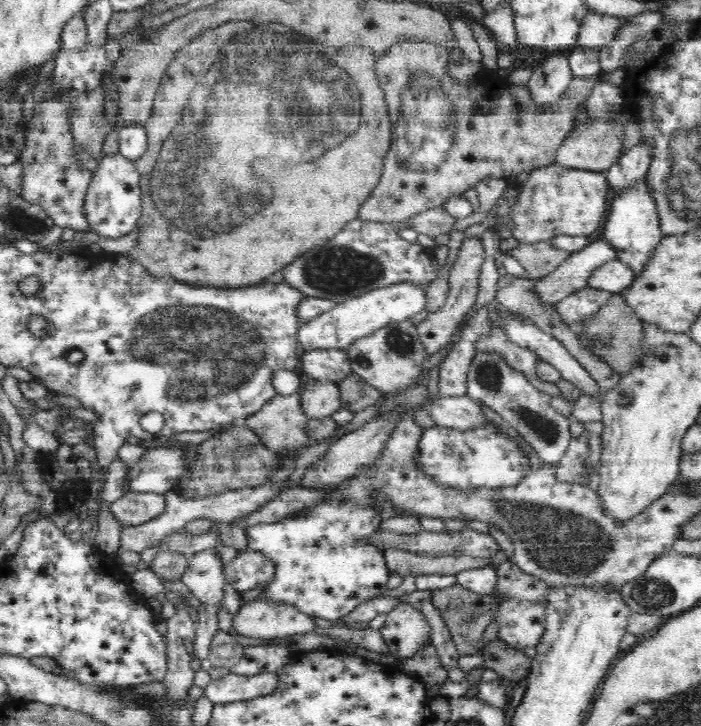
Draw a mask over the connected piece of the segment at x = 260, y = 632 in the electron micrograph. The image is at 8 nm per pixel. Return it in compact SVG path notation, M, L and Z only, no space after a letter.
M252 601L242 604L240 610L234 615L232 627L238 634L258 639L274 639L294 634L307 634L316 628L314 618L302 613L296 605L284 603L283 601Z

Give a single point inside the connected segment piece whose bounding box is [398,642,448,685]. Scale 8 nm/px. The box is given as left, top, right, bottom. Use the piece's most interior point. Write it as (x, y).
(425, 666)

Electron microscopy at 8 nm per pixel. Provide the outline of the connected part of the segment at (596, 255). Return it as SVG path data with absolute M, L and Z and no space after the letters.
M602 238L588 243L570 256L556 270L535 281L535 293L543 304L556 306L562 298L582 290L589 276L602 264L615 258L615 251Z

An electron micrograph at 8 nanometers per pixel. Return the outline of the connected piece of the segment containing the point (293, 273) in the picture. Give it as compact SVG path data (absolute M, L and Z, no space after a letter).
M356 217L330 240L311 248L279 273L284 276L284 283L300 289L308 297L343 303L346 298L356 298L374 288L400 282L426 288L437 279L432 259L432 248L406 241L392 224L366 223Z

